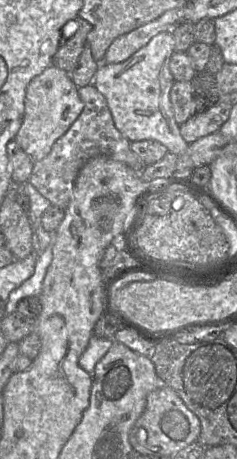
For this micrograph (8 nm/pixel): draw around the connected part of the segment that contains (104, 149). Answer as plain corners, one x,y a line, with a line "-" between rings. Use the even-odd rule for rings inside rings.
94,84
78,88
78,94
84,104
81,114
55,141
50,152
43,159
34,161
28,180
52,205
64,210
71,200
78,173
89,159
107,156
124,163
135,172
140,172
145,166
139,156
130,149
130,141
116,128
106,99

